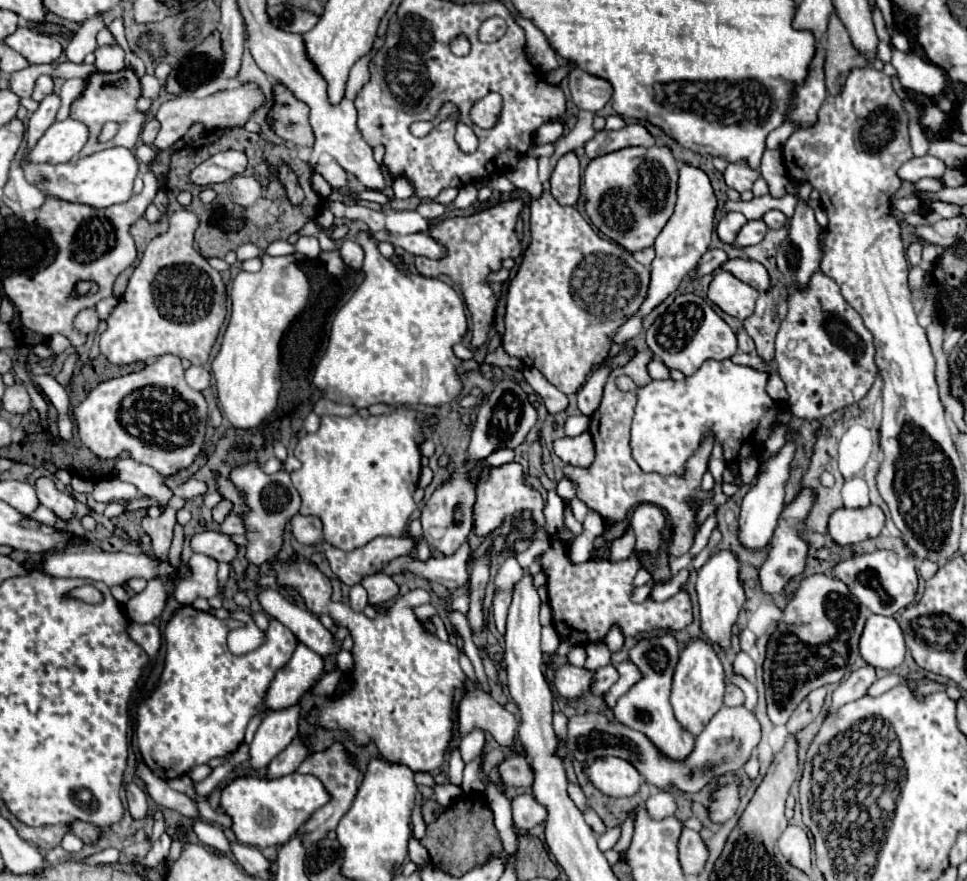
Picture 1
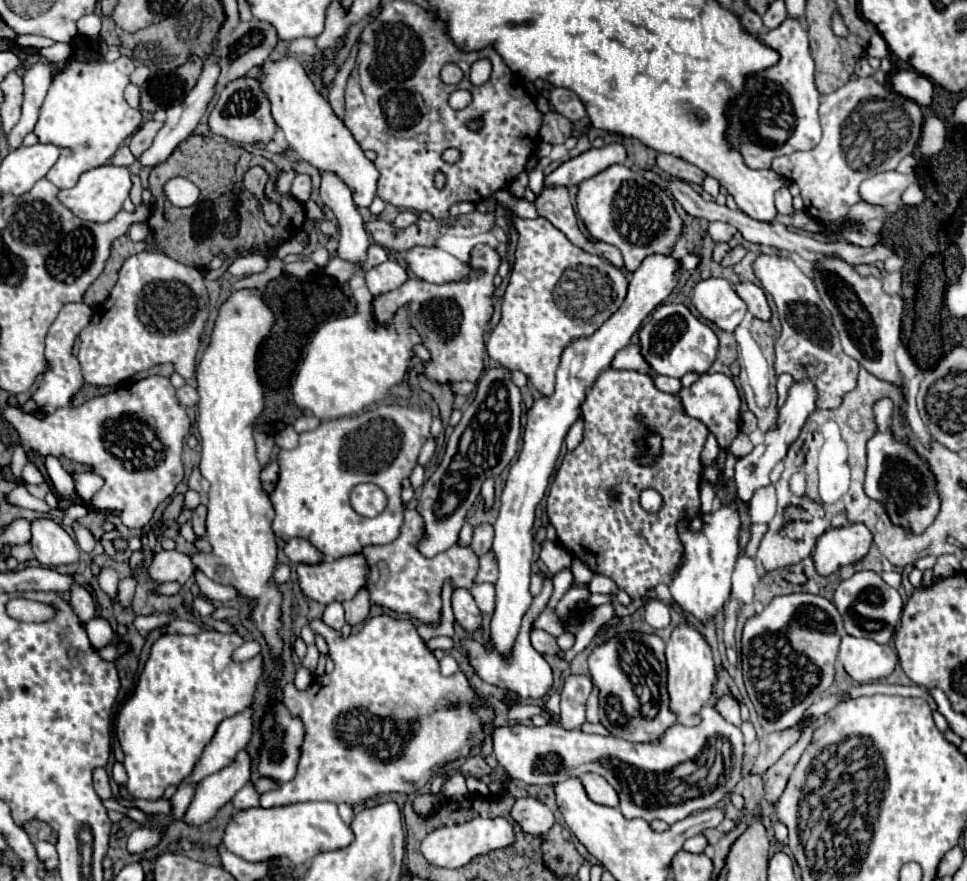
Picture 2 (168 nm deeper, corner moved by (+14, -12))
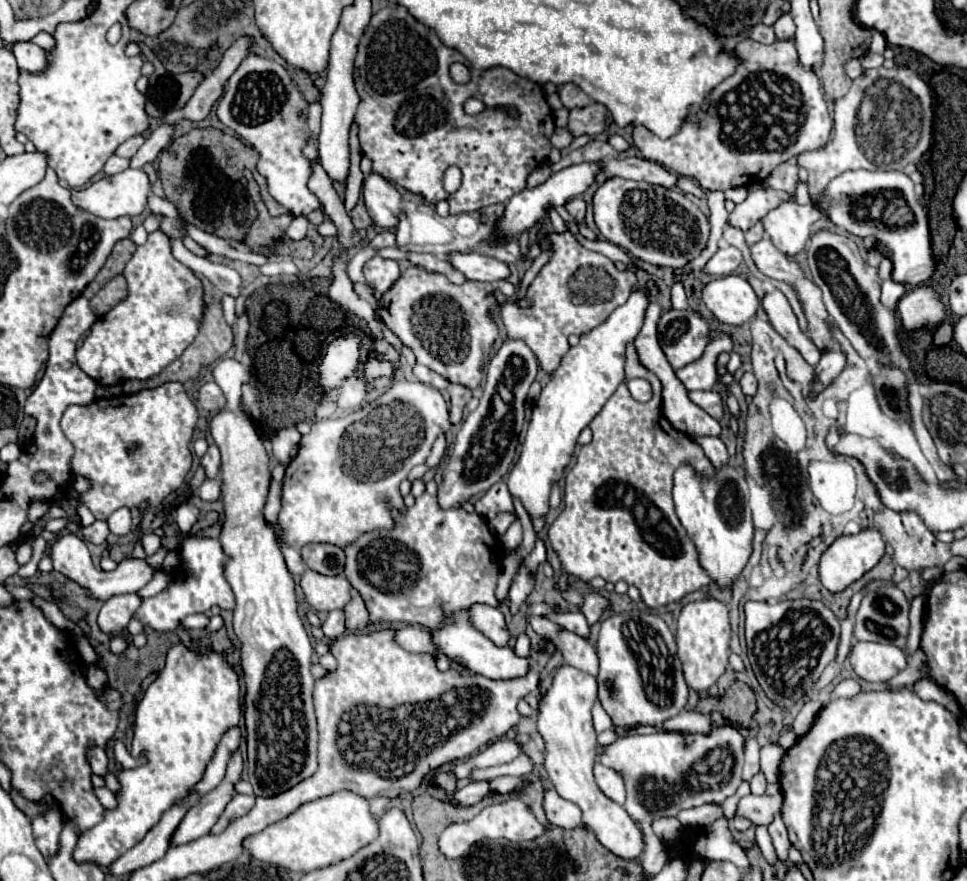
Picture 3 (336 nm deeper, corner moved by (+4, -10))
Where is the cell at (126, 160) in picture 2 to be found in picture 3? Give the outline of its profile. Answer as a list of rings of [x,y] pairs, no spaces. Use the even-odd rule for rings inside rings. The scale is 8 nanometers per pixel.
[[[111,155],[111,157],[107,159],[107,163],[103,165],[103,175],[111,177],[111,175],[115,175],[115,173],[121,173],[121,171],[125,171],[127,167],[129,167],[129,159],[123,159],[123,157]]]

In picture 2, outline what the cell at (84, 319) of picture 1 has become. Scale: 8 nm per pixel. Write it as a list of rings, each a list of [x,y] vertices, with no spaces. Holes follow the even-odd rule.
[[[69,303],[61,309],[59,317],[55,319],[55,323],[51,325],[49,333],[47,333],[47,347],[45,347],[45,357],[51,363],[51,371],[43,373],[43,383],[39,385],[39,389],[33,393],[33,399],[37,401],[37,405],[45,411],[45,413],[53,413],[57,407],[65,407],[71,403],[71,399],[75,397],[75,393],[81,389],[83,385],[83,375],[81,375],[81,367],[77,357],[73,355],[73,345],[77,335],[81,333],[81,329],[87,327],[89,319],[93,315],[93,309],[87,307],[85,303]]]

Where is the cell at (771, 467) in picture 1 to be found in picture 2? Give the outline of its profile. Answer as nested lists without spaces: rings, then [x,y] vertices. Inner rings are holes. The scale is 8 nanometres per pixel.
[[[801,381],[789,387],[787,393],[787,401],[779,411],[779,419],[777,425],[773,429],[769,429],[765,433],[765,441],[761,445],[757,445],[749,455],[745,455],[743,459],[737,461],[735,465],[735,483],[737,483],[737,497],[741,503],[749,505],[753,493],[761,487],[769,487],[771,485],[771,471],[775,469],[777,463],[781,463],[789,451],[789,447],[795,443],[795,439],[801,433],[801,427],[805,425],[807,417],[811,415],[811,411],[815,409],[815,399],[817,399],[817,391],[815,385],[811,381]]]

